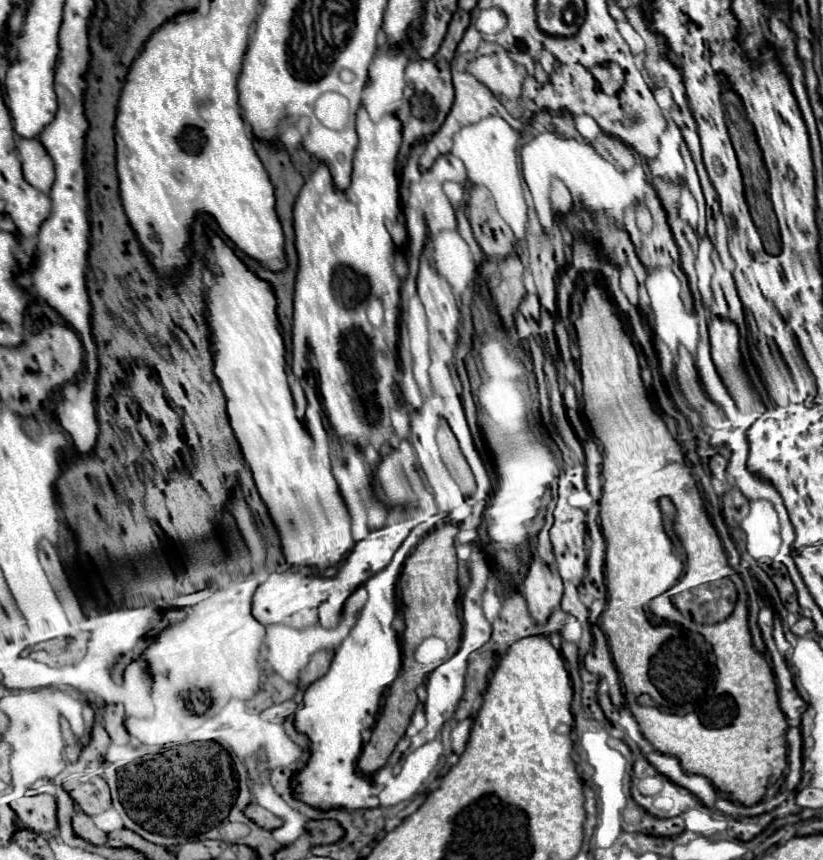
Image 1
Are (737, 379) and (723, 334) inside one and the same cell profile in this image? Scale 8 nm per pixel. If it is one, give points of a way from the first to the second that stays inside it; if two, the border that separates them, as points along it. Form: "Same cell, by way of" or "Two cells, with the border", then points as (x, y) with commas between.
Same cell, by way of (726, 355)

